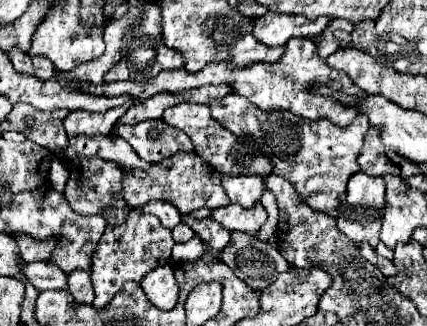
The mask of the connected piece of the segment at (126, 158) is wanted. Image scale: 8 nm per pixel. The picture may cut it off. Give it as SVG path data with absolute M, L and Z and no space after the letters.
M68 137L68 149L64 149L64 157L100 157L104 161L112 161L120 165L122 169L122 189L120 197L126 201L126 205L138 209L144 203L152 199L162 199L178 207L180 213L190 213L200 207L216 209L216 207L226 207L230 199L224 193L224 187L220 185L218 173L204 163L194 151L180 151L168 161L160 161L156 165L140 159L136 151L118 137Z

